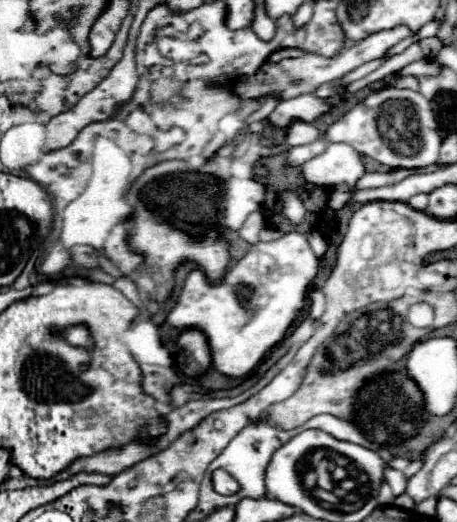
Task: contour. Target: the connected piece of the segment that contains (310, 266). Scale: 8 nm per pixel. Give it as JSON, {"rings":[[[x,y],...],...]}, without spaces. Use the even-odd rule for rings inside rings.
{"rings":[[[290,231],[276,241],[252,245],[216,285],[210,283],[202,269],[190,271],[176,305],[166,315],[166,323],[176,329],[202,331],[212,351],[214,369],[228,377],[242,377],[282,341],[302,309],[306,291],[316,273],[318,257],[312,253],[306,237],[298,231]]]}

